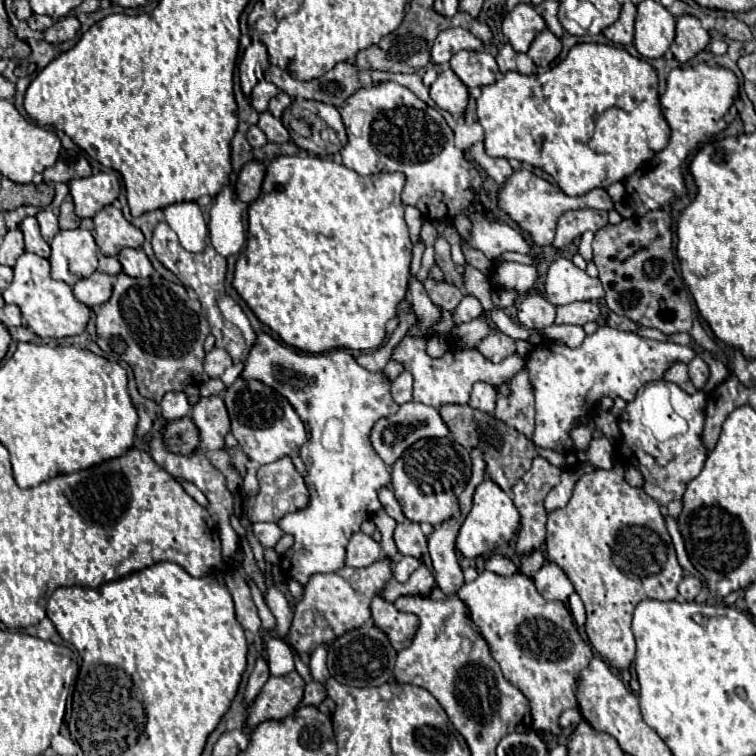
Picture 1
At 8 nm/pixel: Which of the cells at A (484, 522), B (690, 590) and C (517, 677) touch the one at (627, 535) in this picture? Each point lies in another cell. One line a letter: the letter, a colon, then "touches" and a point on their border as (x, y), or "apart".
A: apart
B: touches (677, 586)
C: touches (588, 642)

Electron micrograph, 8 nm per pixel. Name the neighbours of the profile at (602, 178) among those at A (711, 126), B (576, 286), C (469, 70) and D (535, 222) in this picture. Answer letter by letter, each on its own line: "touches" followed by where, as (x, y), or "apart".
A: touches (664, 146)
B: apart
C: touches (491, 83)
D: touches (577, 196)

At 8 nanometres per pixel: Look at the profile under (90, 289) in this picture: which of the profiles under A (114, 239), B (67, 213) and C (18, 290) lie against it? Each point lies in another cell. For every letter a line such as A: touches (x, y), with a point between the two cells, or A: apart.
A: apart
B: apart
C: touches (78, 300)

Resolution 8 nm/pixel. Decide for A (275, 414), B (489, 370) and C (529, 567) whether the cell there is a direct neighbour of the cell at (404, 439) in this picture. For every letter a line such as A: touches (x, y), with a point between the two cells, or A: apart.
A: apart
B: touches (426, 403)
C: apart

